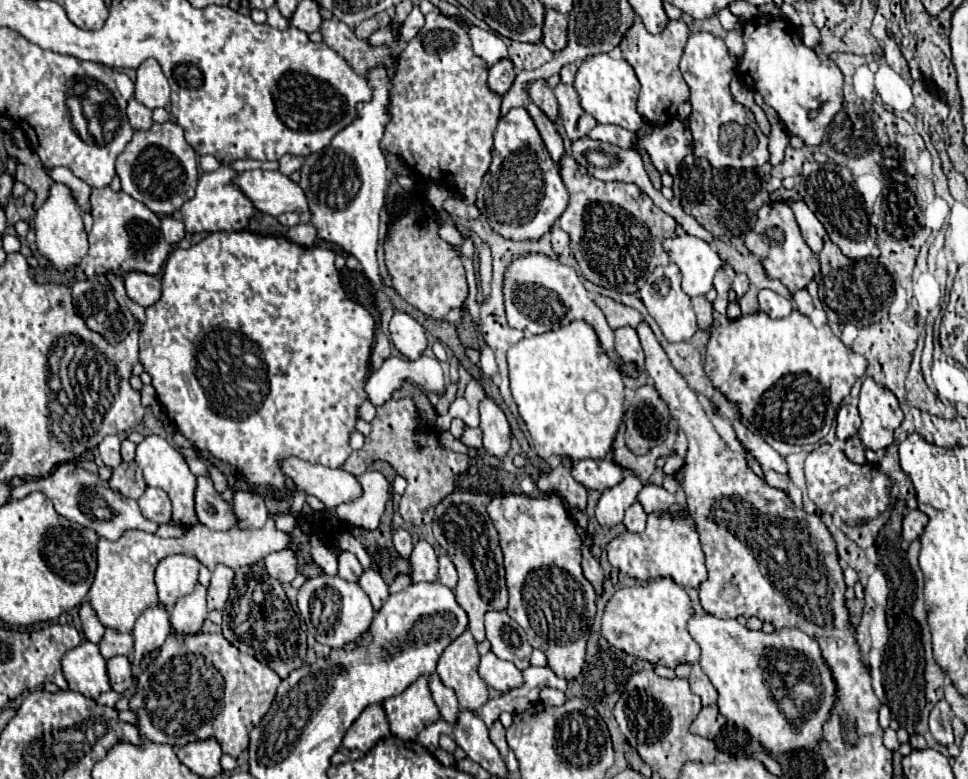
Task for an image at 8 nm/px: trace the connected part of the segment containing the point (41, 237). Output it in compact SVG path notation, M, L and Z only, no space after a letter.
M52 183L50 195L44 205L36 211L34 217L34 231L36 231L36 247L38 251L48 257L48 261L56 269L70 269L80 263L80 259L88 253L88 239L82 223L80 207L74 199L74 193L64 183Z

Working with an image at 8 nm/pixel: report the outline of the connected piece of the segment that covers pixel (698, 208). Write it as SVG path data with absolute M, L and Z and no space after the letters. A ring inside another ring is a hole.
M694 153L686 155L682 161L682 169L678 177L674 177L674 191L688 215L692 215L706 231L712 233L712 245L716 247L722 261L732 265L734 271L746 273L750 279L750 289L746 295L740 297L740 309L742 315L758 311L756 295L760 289L772 289L774 293L788 297L792 301L792 293L776 279L770 279L764 273L764 267L760 265L760 259L754 253L748 253L744 245L744 235L754 227L756 223L756 211L762 203L768 203L768 191L762 185L762 179L758 181L758 175L754 171L742 171L742 185L736 185L738 177L734 169L714 169L708 161L702 157L696 157ZM758 187L760 187L760 199L758 199Z

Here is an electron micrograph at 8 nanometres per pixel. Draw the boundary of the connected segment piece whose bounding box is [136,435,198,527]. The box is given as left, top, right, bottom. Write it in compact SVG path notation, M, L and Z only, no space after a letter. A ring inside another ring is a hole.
M158 435L144 437L136 447L136 463L140 465L146 485L164 489L172 499L172 519L176 519L184 527L192 527L198 523L194 513L194 489L196 489L196 477L190 473L184 457L164 439Z

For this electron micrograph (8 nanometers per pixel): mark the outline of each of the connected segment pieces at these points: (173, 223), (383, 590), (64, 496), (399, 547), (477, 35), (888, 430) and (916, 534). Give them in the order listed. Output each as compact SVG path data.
M164 217L162 219L162 233L164 233L164 239L170 243L170 245L176 245L182 237L184 237L184 223L176 217Z
M366 569L360 577L360 587L366 591L366 595L370 597L372 605L374 605L374 611L378 611L386 599L388 599L388 585L384 583L384 579L380 577L380 573L376 573L374 569Z
M66 461L66 463L58 465L48 477L42 477L40 481L34 481L34 479L24 481L22 485L18 485L10 491L10 497L12 499L22 499L32 491L42 491L54 503L54 509L62 517L66 517L74 523L80 523L84 527L90 527L100 537L106 537L110 541L116 541L128 529L140 529L140 531L146 531L146 533L156 533L158 531L158 525L154 521L148 521L140 513L138 503L134 499L122 497L106 481L102 481L98 475L88 473L86 469L78 467L74 461Z
M392 527L392 539L394 539L394 547L396 551L408 559L410 553L412 553L412 535L406 531L406 529L396 529Z
M470 25L470 39L474 45L474 53L480 55L488 67L496 65L502 59L508 59L508 51L506 45L500 37L496 37L494 33L488 33L476 25Z
M868 377L862 383L858 409L862 417L858 437L864 447L872 451L890 447L894 443L894 431L904 419L896 395Z
M918 509L910 511L902 521L902 539L906 543L912 543L912 541L920 539L926 523L928 523L928 517L922 511L918 511Z

